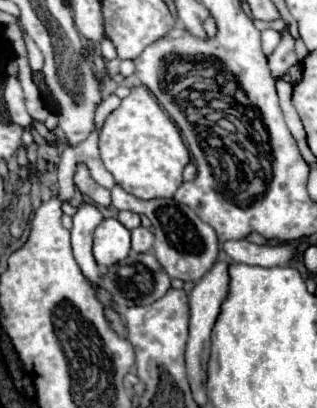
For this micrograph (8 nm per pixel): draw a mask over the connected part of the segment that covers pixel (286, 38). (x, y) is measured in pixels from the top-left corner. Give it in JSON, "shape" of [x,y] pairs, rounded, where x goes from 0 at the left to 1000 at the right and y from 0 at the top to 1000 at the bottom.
{"shape":[[[890,74],[883,88],[890,88],[890,98],[883,98],[877,118],[845,142],[845,162],[852,162],[852,176],[864,191],[883,191],[896,176],[909,176],[940,152],[934,127],[927,127],[927,93],[915,88],[915,78]]]}

